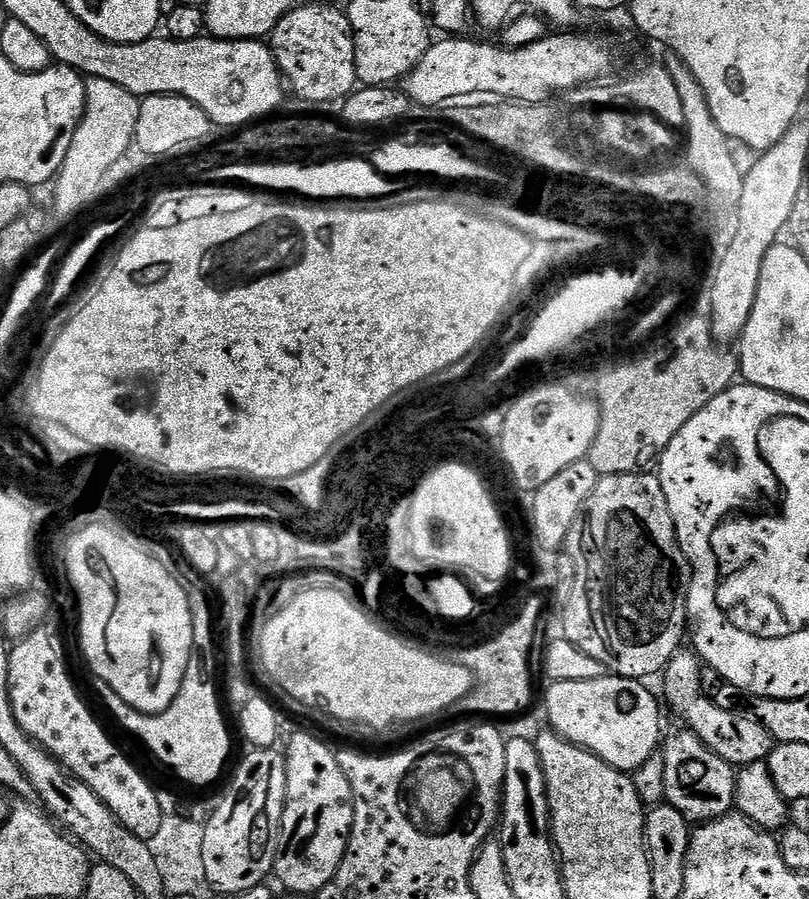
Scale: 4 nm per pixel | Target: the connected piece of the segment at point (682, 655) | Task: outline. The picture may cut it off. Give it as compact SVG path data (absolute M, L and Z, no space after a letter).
M687 650L677 652L662 673L665 696L663 699L665 701L668 699L672 703L673 710L688 723L685 725L729 764L743 766L767 761L768 755L773 750L774 741L766 730L766 726L762 726L755 718L747 714L718 706L711 695L708 697L700 689L700 683L704 680L700 668L702 669L702 660L697 653L695 656Z

